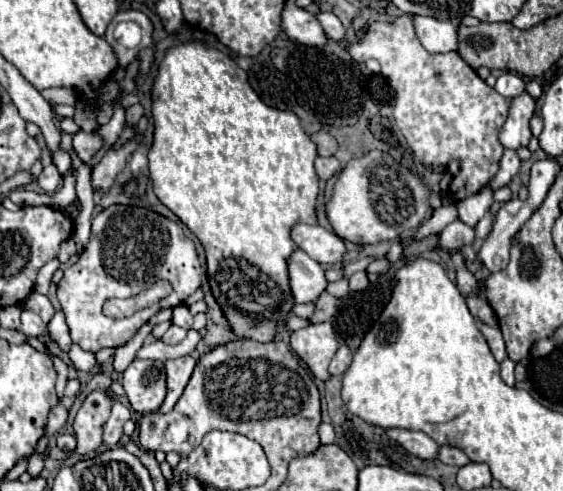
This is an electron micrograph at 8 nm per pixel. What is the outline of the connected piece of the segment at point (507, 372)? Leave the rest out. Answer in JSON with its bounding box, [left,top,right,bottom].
[501,359,515,385]

